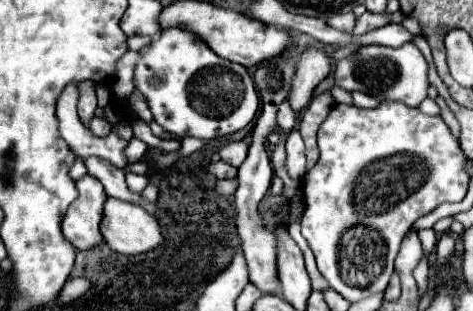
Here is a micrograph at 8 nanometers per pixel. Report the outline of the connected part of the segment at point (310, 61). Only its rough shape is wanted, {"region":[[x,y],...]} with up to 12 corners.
{"region":[[307,49],[295,67],[289,105],[299,115],[329,75],[331,59]]}

